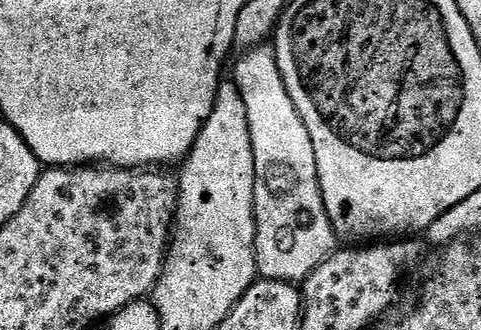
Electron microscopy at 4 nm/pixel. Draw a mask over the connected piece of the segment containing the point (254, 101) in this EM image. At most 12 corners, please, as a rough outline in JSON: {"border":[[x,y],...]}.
{"border":[[268,46],[234,83],[254,146],[256,270],[299,285],[338,241]]}

